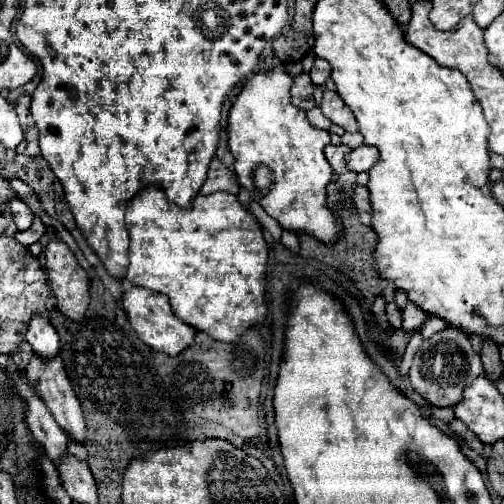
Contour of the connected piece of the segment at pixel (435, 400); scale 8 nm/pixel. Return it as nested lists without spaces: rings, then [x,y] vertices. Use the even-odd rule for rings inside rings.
[[[446,328],[438,332],[430,340],[424,340],[422,348],[416,352],[412,368],[410,368],[410,382],[412,386],[432,402],[432,406],[456,406],[462,400],[464,388],[484,372],[480,354],[474,350],[472,340],[460,328]]]

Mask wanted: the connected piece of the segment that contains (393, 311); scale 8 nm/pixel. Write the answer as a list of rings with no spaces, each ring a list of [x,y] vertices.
[[[394,302],[386,306],[386,314],[388,314],[390,326],[394,326],[394,328],[400,328],[402,326],[402,310]]]

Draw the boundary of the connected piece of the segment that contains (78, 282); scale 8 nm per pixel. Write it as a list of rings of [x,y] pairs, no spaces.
[[[50,238],[44,248],[44,258],[58,310],[72,320],[80,320],[90,302],[86,270],[78,264],[74,252],[60,238]]]

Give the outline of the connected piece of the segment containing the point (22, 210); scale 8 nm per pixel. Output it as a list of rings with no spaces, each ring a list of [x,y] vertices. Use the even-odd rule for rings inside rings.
[[[12,200],[10,208],[12,208],[12,216],[14,216],[14,222],[16,222],[18,230],[28,230],[30,224],[32,224],[32,218],[34,218],[28,204],[22,202],[22,200]]]

